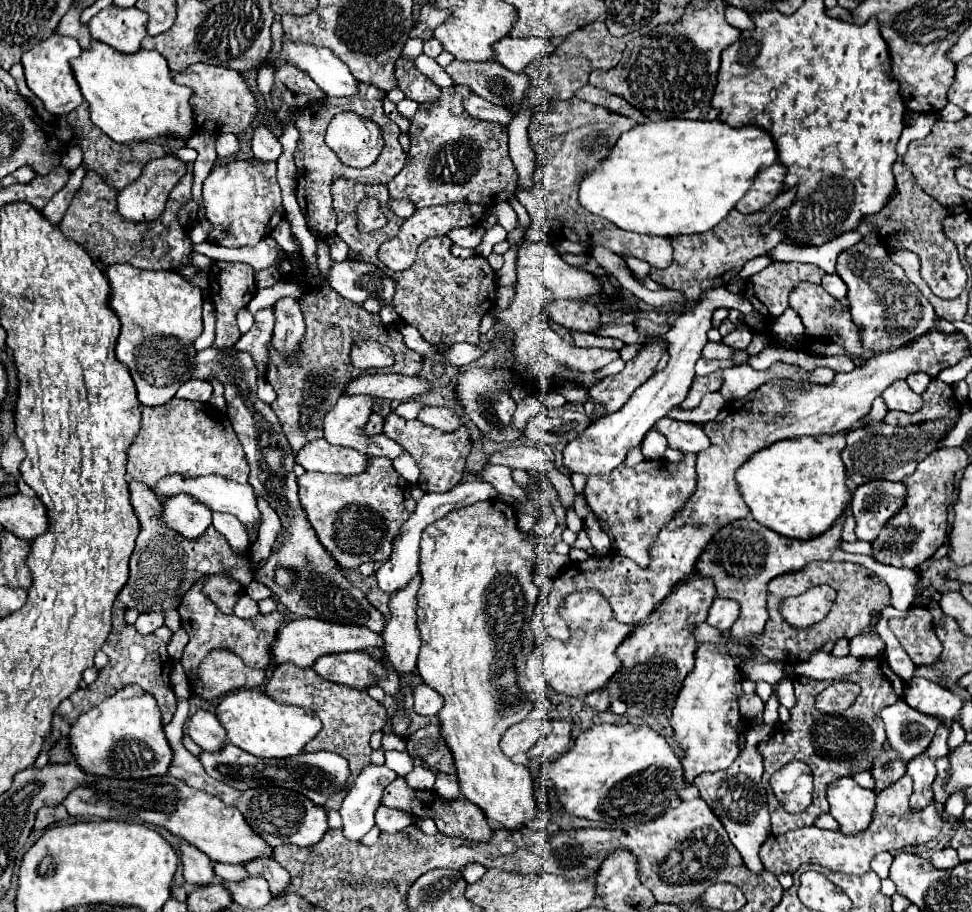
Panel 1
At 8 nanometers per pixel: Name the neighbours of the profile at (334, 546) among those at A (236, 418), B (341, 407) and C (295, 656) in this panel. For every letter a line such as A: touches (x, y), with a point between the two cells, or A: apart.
A: touches (314, 529)
B: touches (381, 456)
C: apart

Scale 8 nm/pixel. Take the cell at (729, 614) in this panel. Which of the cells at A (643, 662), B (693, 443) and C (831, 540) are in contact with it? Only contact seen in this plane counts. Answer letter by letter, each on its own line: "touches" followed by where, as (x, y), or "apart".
A: touches (710, 607)
B: apart
C: touches (737, 603)

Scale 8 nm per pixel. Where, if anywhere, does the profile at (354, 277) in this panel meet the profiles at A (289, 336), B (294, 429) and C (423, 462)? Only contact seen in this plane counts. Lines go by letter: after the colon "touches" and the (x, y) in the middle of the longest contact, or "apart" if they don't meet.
A: apart
B: touches (342, 295)
C: apart

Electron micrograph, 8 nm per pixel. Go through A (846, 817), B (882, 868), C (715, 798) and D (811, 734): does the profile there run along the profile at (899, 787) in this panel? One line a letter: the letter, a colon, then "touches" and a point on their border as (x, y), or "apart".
A: touches (866, 827)
B: touches (877, 854)
C: touches (759, 850)
D: touches (792, 829)

